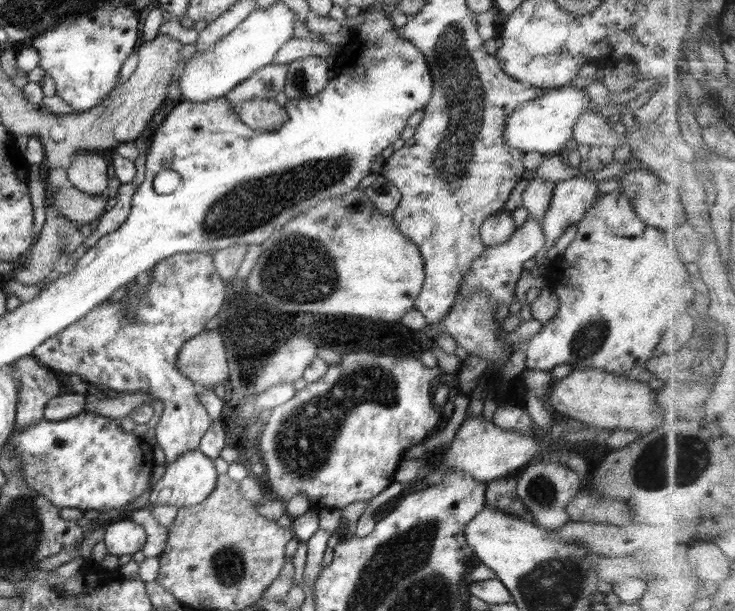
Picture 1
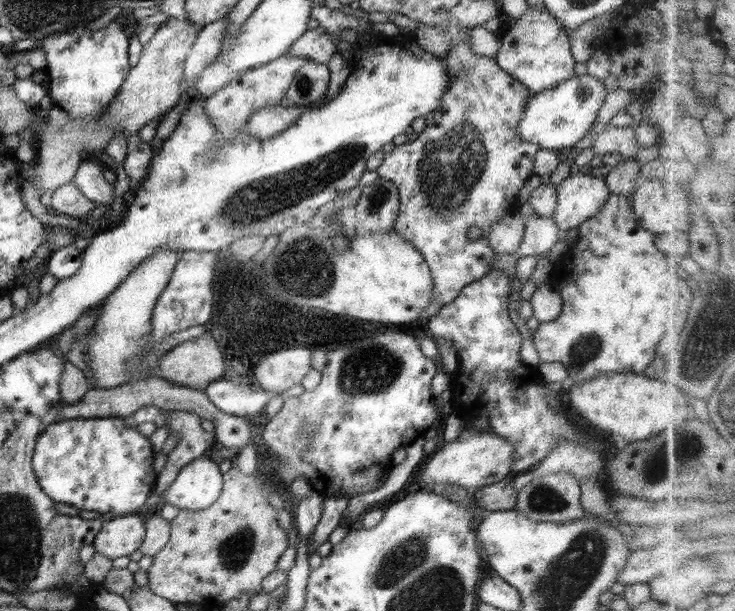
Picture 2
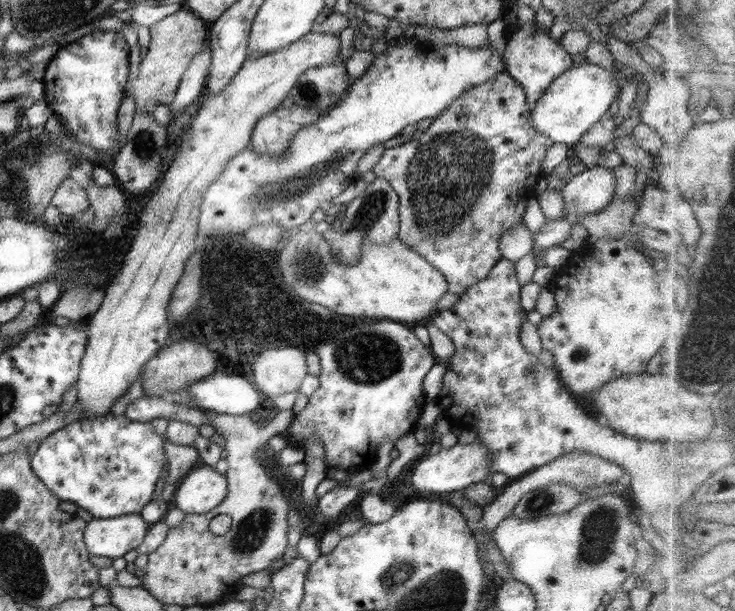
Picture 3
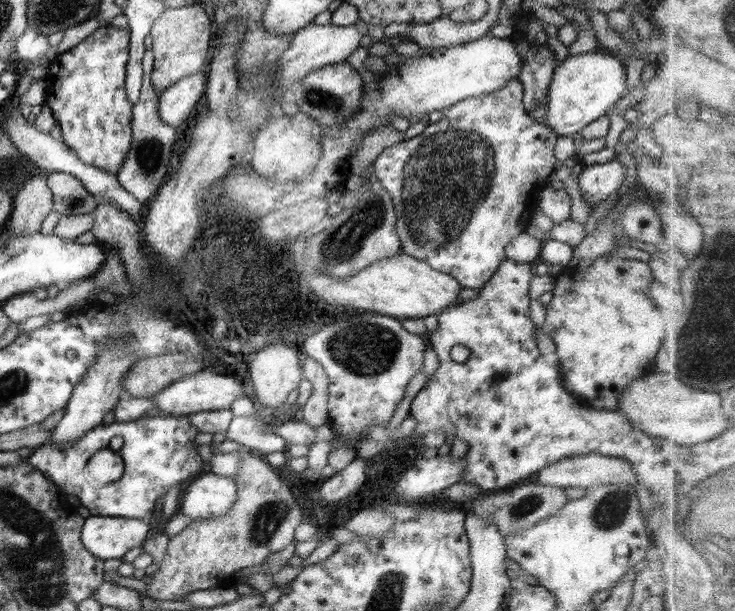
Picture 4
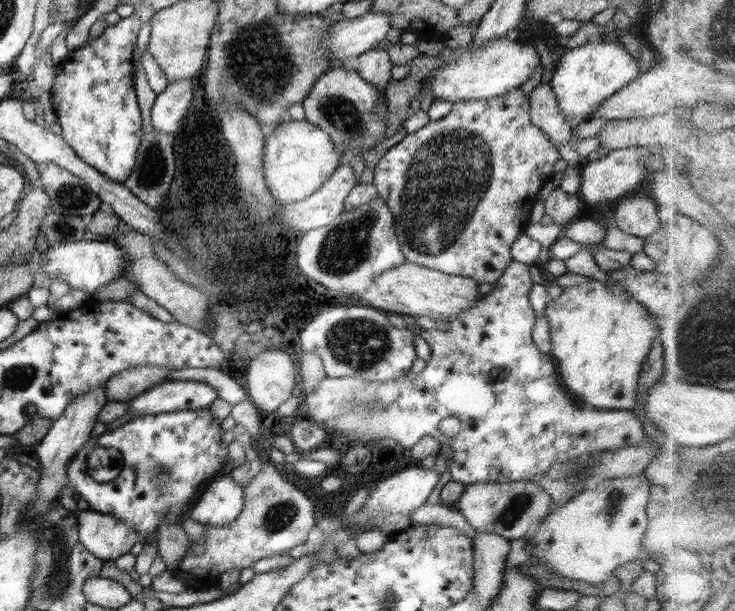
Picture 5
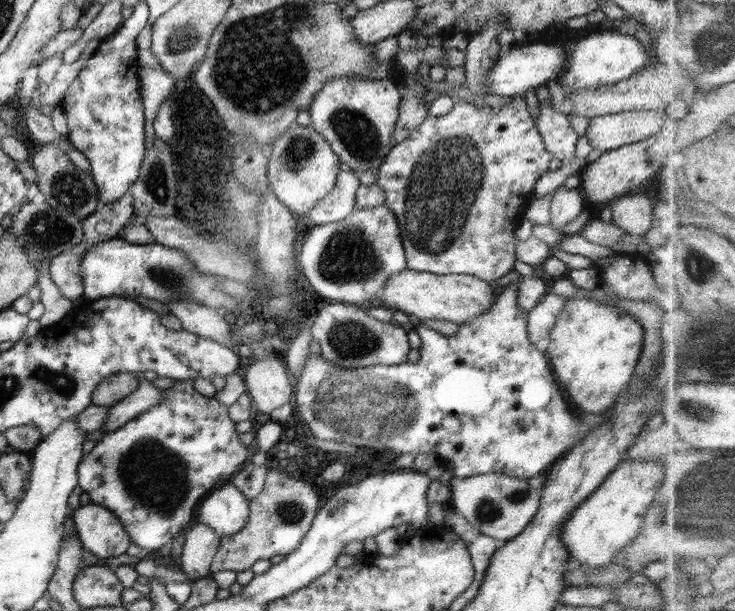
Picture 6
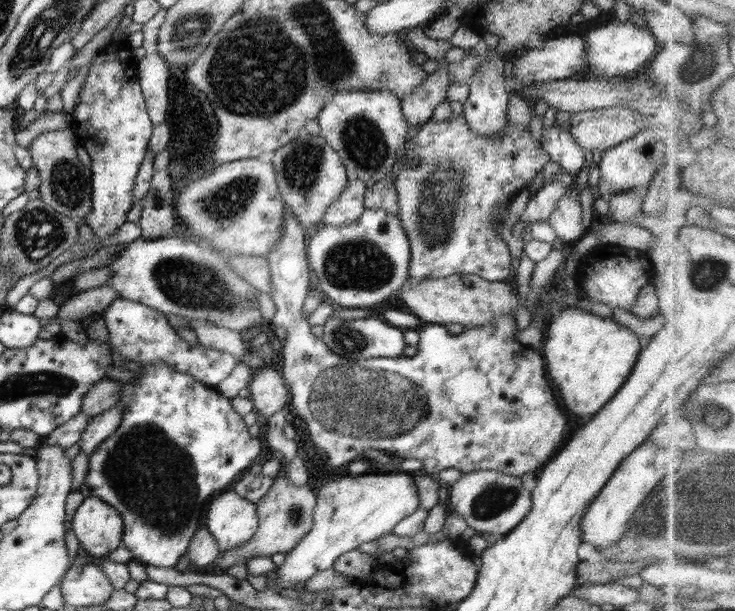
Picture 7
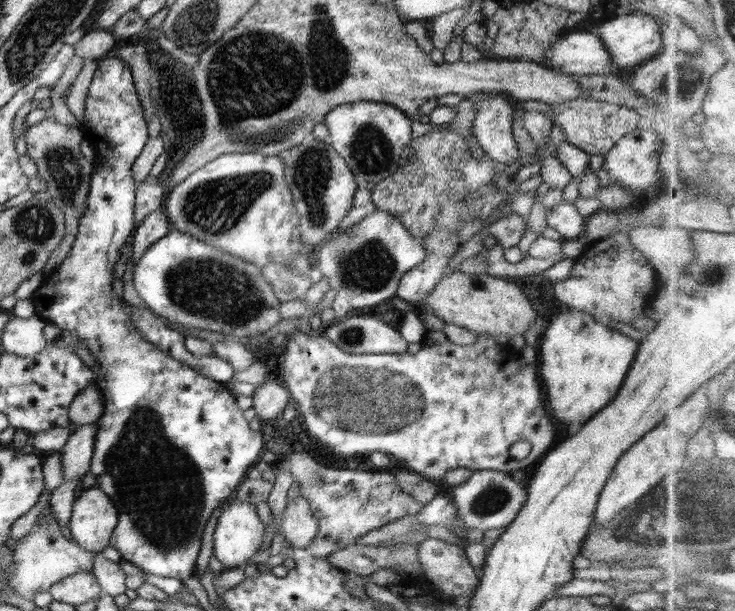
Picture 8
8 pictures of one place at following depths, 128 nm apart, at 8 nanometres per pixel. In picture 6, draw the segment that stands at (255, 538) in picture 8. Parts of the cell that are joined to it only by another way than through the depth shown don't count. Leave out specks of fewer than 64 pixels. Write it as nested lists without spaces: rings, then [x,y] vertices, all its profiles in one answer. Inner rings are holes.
[[[231,482],[221,484],[197,507],[195,521],[210,526],[219,537],[232,536],[248,523],[248,499]]]

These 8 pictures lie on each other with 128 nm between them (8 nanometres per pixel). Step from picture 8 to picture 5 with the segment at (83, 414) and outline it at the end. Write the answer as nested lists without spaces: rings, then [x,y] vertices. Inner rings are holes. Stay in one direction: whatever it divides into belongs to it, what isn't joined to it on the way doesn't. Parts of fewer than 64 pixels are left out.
[[[138,366],[113,374],[105,382],[107,400],[128,403],[146,389],[164,382],[168,374],[163,366]]]

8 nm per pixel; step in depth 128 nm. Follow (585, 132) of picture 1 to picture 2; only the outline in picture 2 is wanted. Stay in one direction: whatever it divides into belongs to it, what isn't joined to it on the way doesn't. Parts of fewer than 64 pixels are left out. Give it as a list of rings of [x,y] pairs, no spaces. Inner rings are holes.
[[[595,122],[585,137],[592,140],[592,149],[596,155],[619,153],[624,160],[645,157],[640,144],[635,144],[635,130],[633,126],[616,127],[611,124],[602,126]]]

